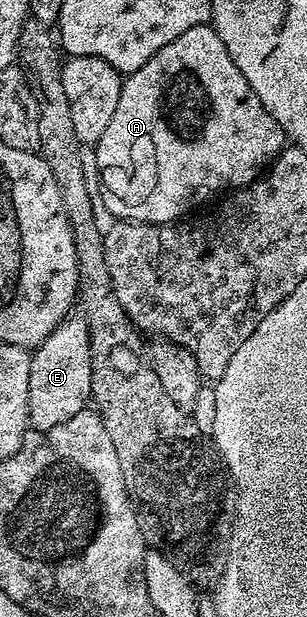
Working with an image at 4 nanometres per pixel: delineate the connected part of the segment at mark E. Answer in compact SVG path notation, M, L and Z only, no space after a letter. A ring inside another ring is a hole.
M72 314L58 324L31 352L29 366L30 427L37 432L53 430L61 422L69 422L73 414L81 414L91 400L91 347L89 326L82 314Z

